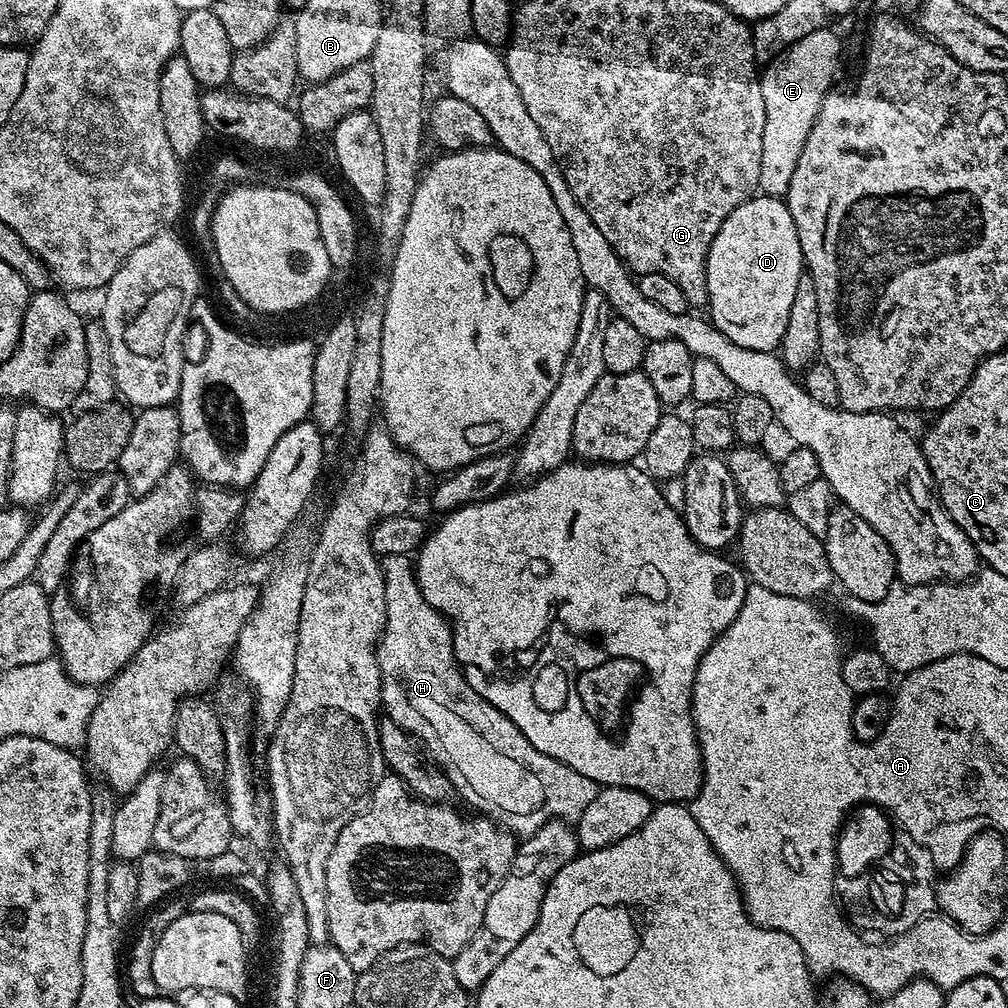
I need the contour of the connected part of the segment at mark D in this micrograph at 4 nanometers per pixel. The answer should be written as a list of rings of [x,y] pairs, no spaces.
[[[757,194],[722,222],[722,230],[714,238],[708,251],[708,302],[707,315],[712,325],[730,342],[746,346],[746,350],[776,352],[782,334],[786,334],[786,321],[790,319],[790,305],[794,302],[794,290],[798,290],[798,278],[805,271],[804,255],[787,203],[775,196]]]

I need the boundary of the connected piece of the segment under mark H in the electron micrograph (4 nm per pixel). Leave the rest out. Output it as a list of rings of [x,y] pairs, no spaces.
[[[408,556],[383,557],[382,567],[384,570],[384,581],[386,582],[386,622],[384,624],[384,632],[380,635],[380,642],[376,645],[376,657],[378,658],[378,666],[380,667],[380,698],[387,719],[392,720],[398,727],[403,728],[405,732],[415,737],[426,749],[426,752],[426,747],[428,747],[429,753],[427,752],[427,755],[443,771],[448,773],[448,777],[452,779],[453,785],[459,791],[461,788],[466,795],[473,796],[472,804],[476,807],[473,809],[477,813],[496,821],[497,824],[507,828],[509,832],[515,834],[517,837],[533,836],[541,826],[549,824],[552,820],[562,820],[565,822],[579,820],[582,810],[586,810],[586,806],[590,806],[590,802],[594,802],[594,798],[600,792],[601,785],[595,784],[590,778],[586,778],[586,774],[578,774],[578,770],[570,770],[570,766],[566,766],[562,762],[558,762],[554,758],[542,754],[542,750],[535,748],[524,737],[522,730],[518,730],[518,726],[514,726],[514,722],[510,722],[510,718],[506,718],[506,714],[502,714],[497,708],[490,706],[490,702],[486,702],[486,698],[482,698],[468,685],[466,678],[460,673],[459,664],[456,662],[454,646],[452,645],[452,624],[447,616],[442,615],[438,610],[434,610],[434,606],[430,606],[430,602],[426,602],[426,598],[422,598],[422,590],[418,586],[416,573]]]

